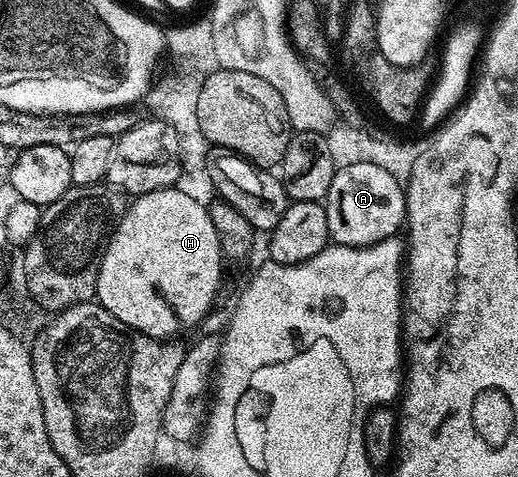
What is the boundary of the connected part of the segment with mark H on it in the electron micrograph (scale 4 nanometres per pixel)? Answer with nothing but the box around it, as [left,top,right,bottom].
[95,189,223,339]

